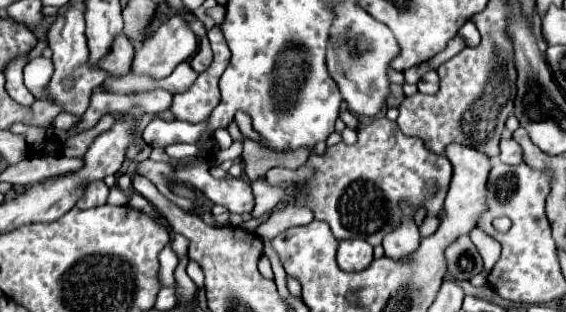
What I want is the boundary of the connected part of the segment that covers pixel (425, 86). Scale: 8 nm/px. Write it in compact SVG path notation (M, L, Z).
M435 70L427 72L421 80L419 80L419 92L423 94L435 94L439 90L439 74Z

